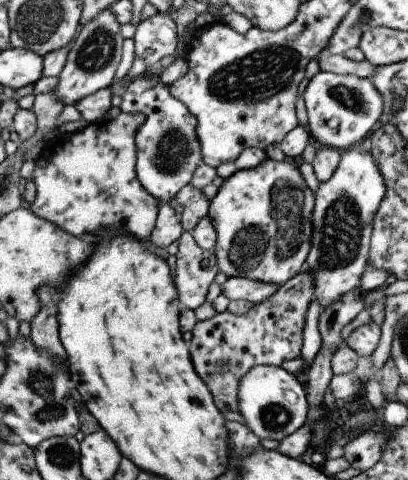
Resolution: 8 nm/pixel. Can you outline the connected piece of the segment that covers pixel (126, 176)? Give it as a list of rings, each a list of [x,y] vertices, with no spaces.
[[[120,112],[117,117],[105,118],[89,123],[80,132],[70,132],[58,139],[50,140],[47,149],[36,159],[33,178],[36,196],[31,210],[42,219],[53,223],[69,234],[93,239],[100,231],[130,234],[137,240],[151,237],[159,212],[159,201],[152,197],[139,182],[136,175],[137,147],[135,135],[142,125],[143,116]]]

